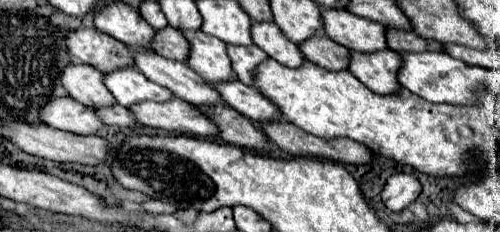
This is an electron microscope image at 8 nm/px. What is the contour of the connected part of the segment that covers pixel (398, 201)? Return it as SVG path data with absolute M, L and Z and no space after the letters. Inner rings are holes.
M397 173L387 179L383 191L381 191L381 201L389 211L403 211L413 203L421 193L421 185L413 175L407 173Z

